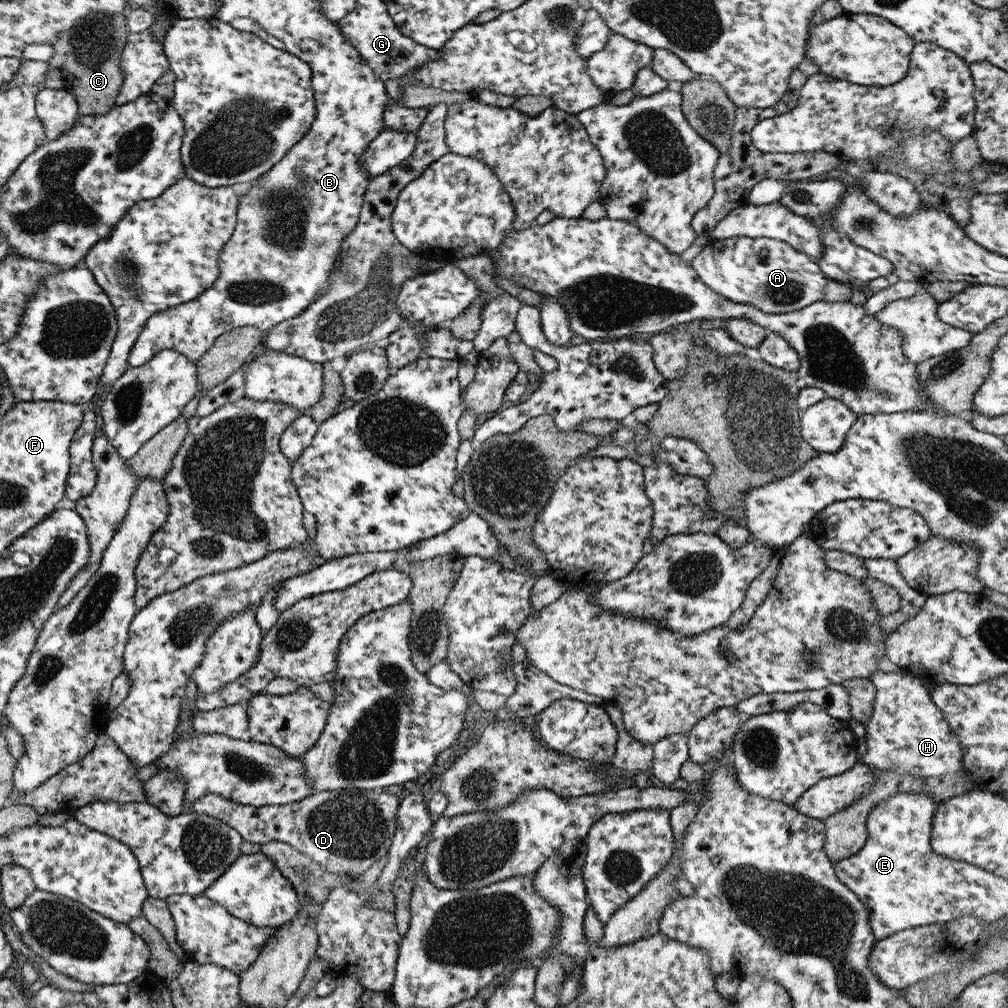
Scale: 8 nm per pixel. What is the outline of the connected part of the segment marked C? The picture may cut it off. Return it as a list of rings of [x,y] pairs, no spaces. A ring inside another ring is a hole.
[[[90,13],[78,24],[62,31],[54,41],[54,54],[46,63],[60,71],[72,85],[79,104],[78,116],[106,113],[117,104],[117,97],[124,82],[124,69],[120,67],[120,54],[128,42],[126,13],[114,15]]]

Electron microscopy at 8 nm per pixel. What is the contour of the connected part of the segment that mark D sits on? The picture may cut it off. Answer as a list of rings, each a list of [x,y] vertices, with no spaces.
[[[346,788],[310,795],[303,800],[284,806],[240,805],[237,802],[226,801],[216,794],[208,794],[194,802],[192,807],[183,804],[183,811],[189,808],[189,811],[223,820],[230,828],[237,830],[245,842],[262,845],[278,840],[298,850],[306,857],[310,857],[330,874],[350,874],[350,876],[358,877],[375,862],[387,856],[397,828],[397,813],[400,804],[400,800],[385,789],[372,791]]]

